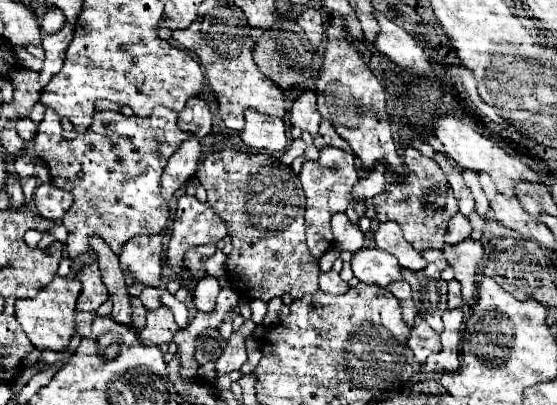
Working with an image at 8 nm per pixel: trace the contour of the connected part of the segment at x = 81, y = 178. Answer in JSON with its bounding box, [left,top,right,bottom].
[34,108,180,258]

